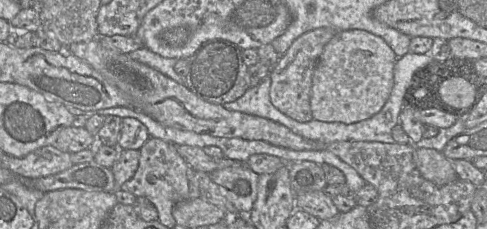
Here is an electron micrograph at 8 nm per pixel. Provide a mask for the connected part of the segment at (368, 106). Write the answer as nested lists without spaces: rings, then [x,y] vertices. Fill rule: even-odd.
[[[358,29],[338,31],[325,45],[312,76],[313,119],[353,124],[377,114],[391,94],[397,58],[390,46],[372,33]]]

